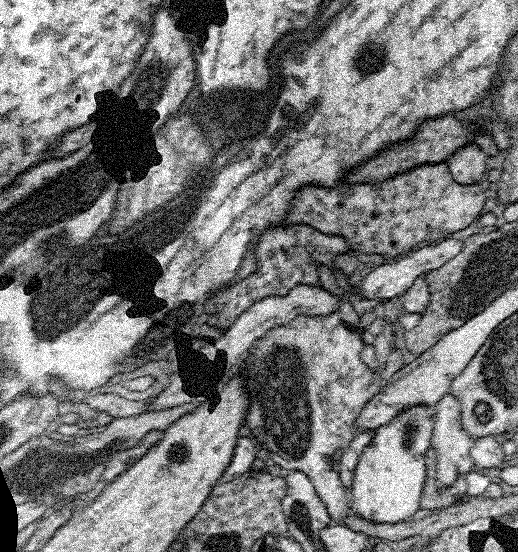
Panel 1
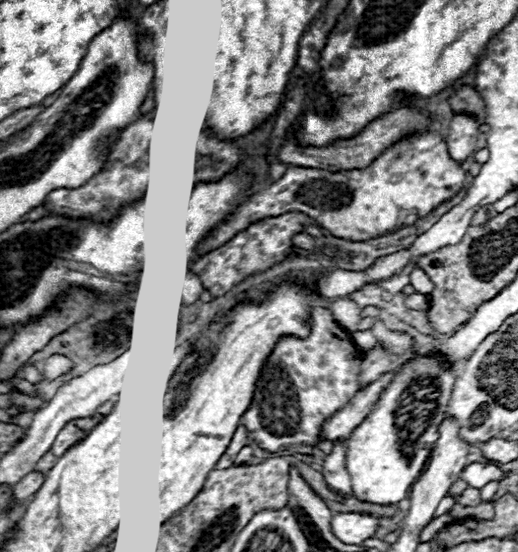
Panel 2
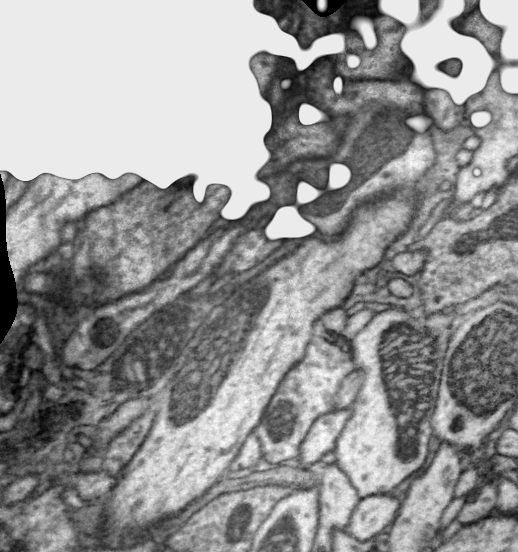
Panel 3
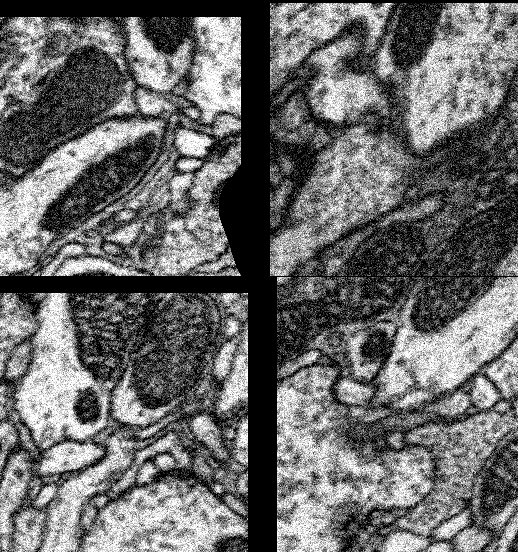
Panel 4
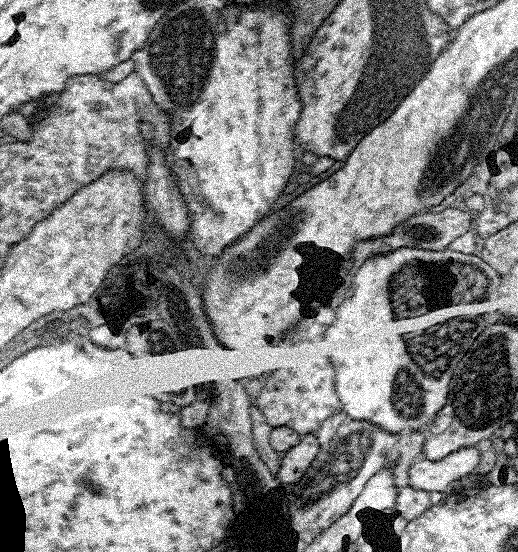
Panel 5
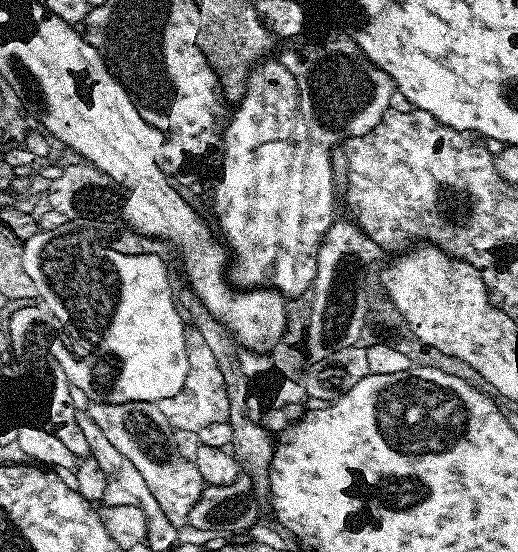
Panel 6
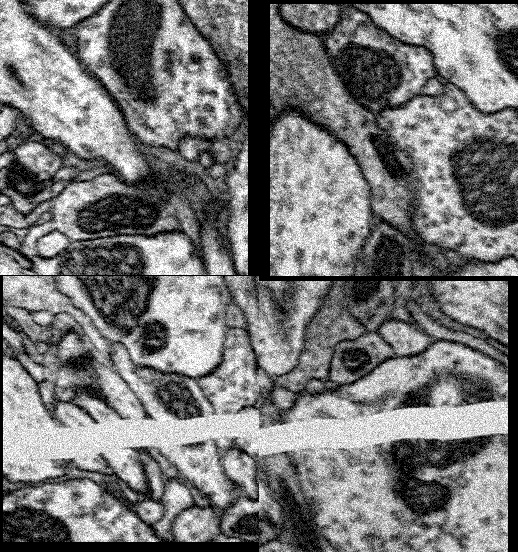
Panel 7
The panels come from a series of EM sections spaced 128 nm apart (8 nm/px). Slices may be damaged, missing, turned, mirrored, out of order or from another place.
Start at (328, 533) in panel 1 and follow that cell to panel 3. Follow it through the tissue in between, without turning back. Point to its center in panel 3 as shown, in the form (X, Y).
(372, 515)

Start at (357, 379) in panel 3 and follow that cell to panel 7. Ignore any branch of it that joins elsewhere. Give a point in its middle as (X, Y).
(240, 469)

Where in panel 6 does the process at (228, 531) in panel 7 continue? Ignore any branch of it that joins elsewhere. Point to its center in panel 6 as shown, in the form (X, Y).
(224, 509)

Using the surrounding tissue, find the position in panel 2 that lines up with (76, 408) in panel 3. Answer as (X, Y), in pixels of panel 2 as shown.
(30, 384)

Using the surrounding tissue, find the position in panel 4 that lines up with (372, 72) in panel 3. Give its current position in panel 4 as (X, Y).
(84, 34)

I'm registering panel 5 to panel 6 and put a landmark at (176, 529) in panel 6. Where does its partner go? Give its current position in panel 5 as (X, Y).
(326, 541)

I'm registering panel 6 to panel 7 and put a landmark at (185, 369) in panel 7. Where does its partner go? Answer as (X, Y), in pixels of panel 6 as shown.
(141, 385)

